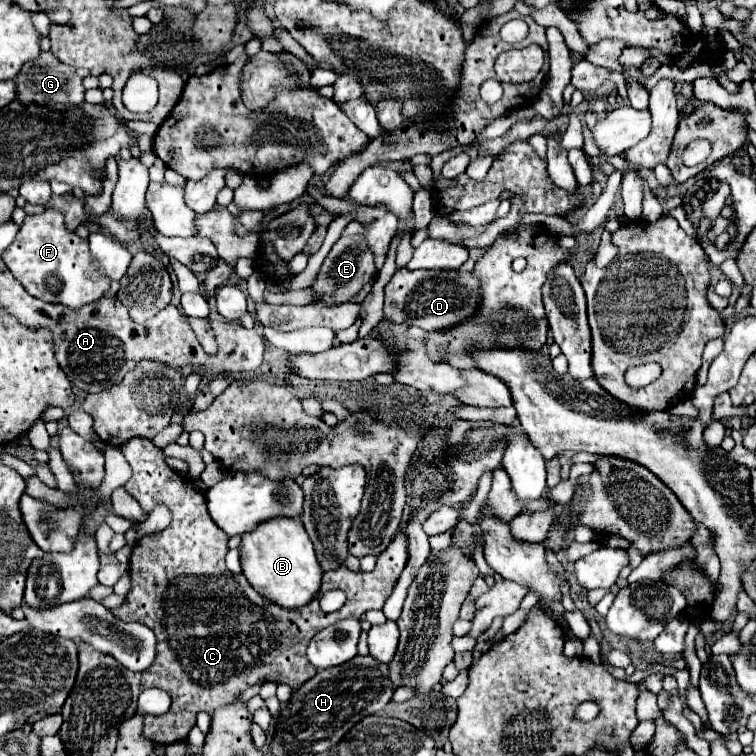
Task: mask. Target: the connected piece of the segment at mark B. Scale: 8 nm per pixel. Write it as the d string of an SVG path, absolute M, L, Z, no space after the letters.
M274 517L262 521L256 529L242 533L240 563L248 583L264 597L286 609L300 609L310 603L314 593L320 589L322 567L318 565L314 545L300 519Z

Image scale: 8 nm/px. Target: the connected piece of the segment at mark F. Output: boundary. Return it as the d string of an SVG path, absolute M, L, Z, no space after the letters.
M46 209L40 215L26 215L16 239L2 253L2 261L32 297L74 309L98 301L112 283L94 263L88 239L80 239L74 231L68 231L64 213L58 209Z

